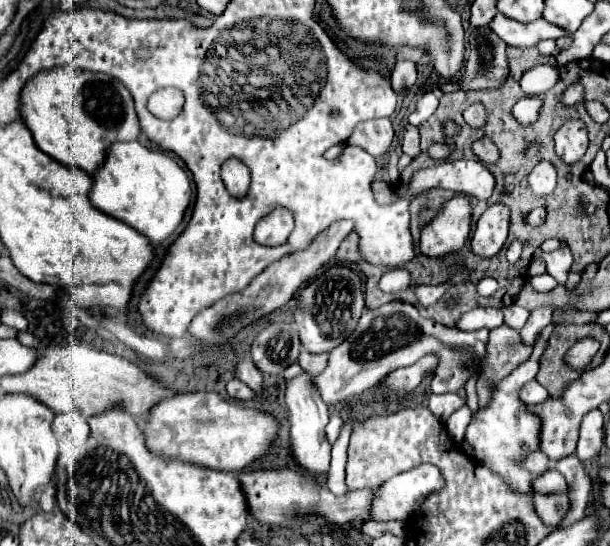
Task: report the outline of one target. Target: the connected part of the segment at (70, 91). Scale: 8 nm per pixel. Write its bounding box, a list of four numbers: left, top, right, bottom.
[19,65,139,173]

